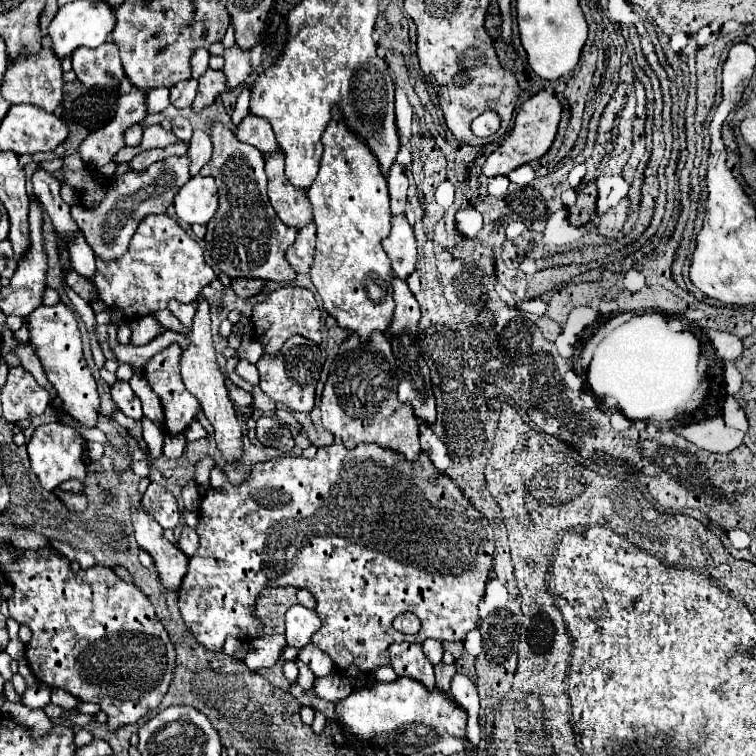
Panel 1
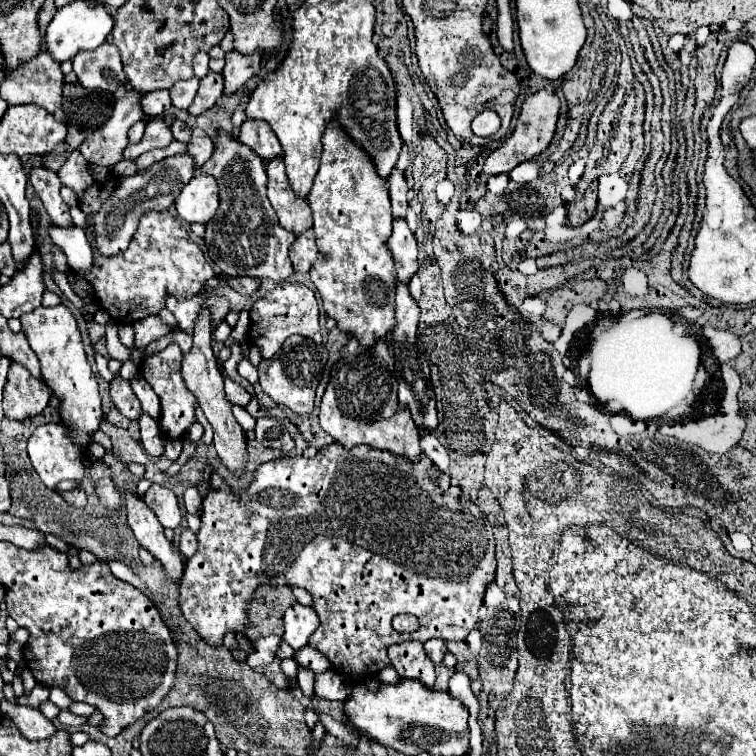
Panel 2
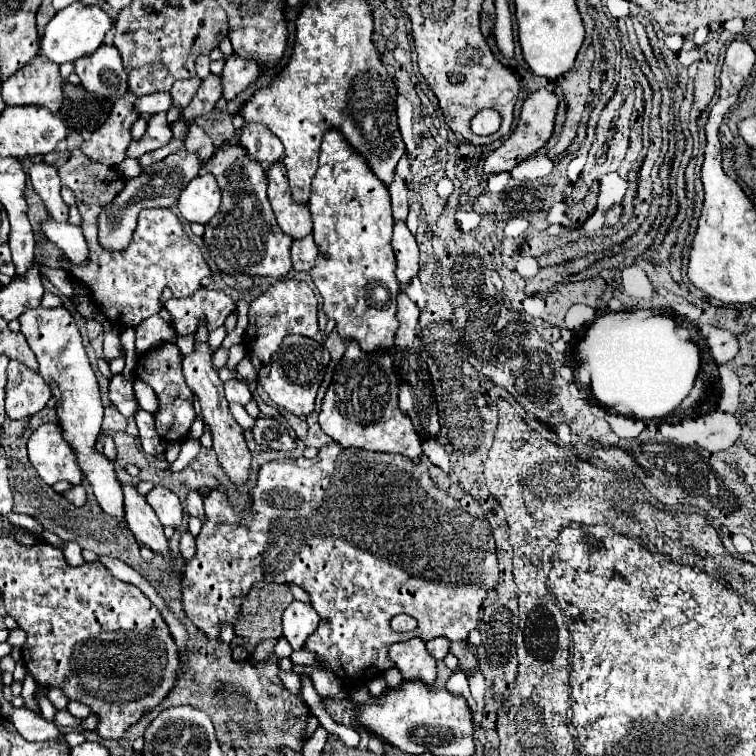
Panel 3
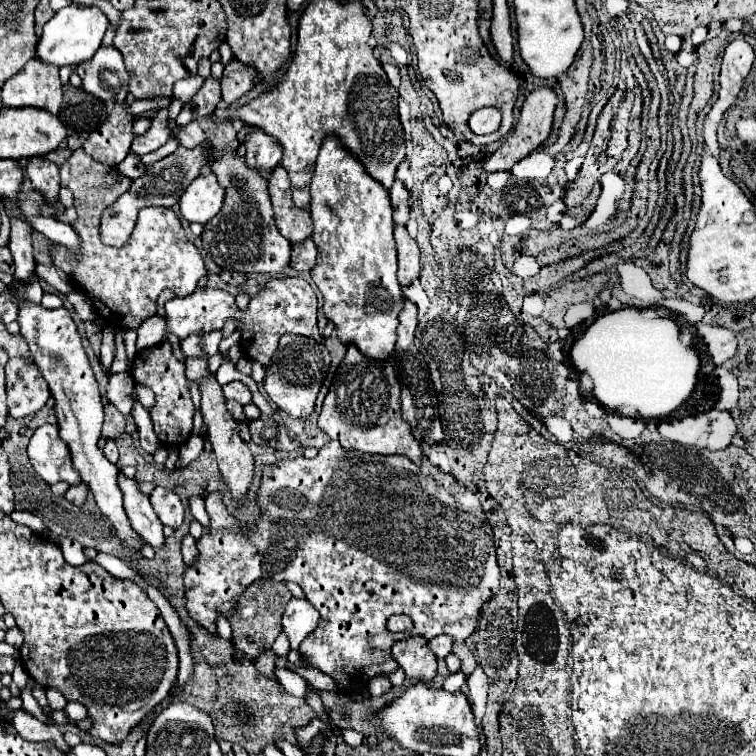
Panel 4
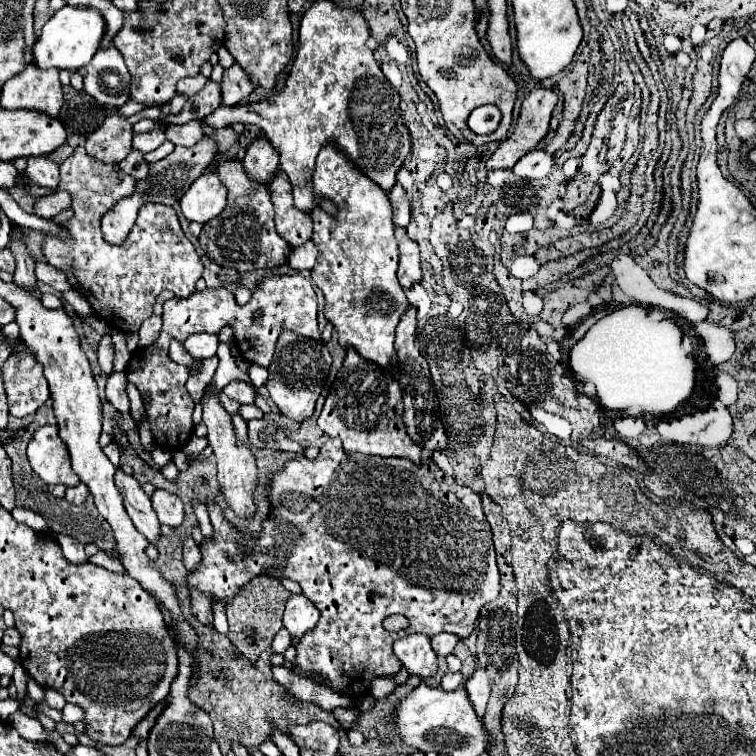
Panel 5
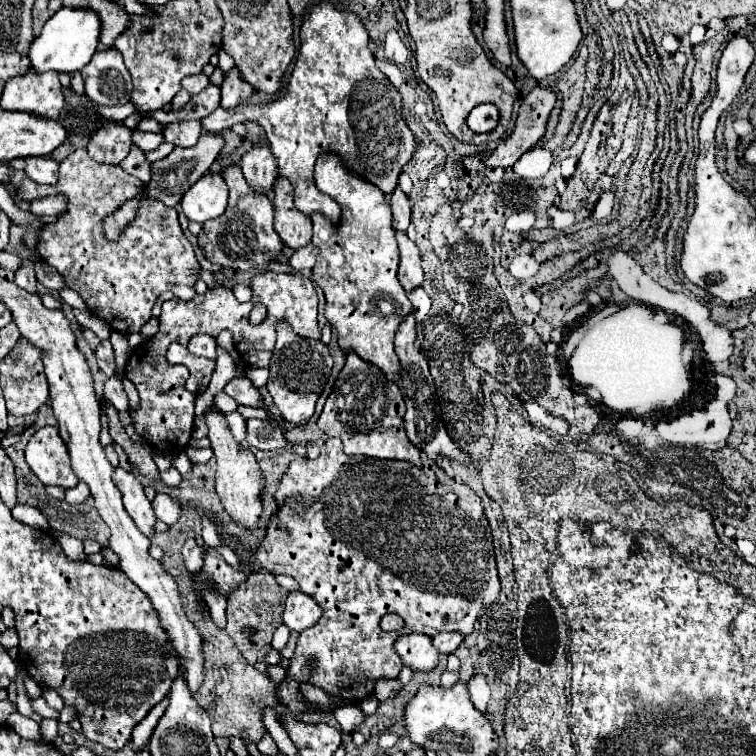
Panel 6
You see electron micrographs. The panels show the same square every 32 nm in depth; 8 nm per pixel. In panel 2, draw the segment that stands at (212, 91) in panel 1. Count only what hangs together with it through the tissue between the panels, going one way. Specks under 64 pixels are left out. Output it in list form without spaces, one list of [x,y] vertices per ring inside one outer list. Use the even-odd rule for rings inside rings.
[[[210,72],[206,78],[200,80],[200,88],[198,88],[198,94],[194,98],[194,102],[188,106],[188,114],[190,116],[198,116],[206,110],[210,110],[216,100],[222,96],[222,74],[216,74],[216,72]]]

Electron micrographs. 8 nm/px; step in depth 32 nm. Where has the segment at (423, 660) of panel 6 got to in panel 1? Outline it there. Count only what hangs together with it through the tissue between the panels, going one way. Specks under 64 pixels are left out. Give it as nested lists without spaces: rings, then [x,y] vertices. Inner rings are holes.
[[[416,642],[392,644],[388,648],[388,654],[390,666],[398,676],[406,676],[422,682],[428,688],[434,688],[434,666],[422,652],[422,644]]]

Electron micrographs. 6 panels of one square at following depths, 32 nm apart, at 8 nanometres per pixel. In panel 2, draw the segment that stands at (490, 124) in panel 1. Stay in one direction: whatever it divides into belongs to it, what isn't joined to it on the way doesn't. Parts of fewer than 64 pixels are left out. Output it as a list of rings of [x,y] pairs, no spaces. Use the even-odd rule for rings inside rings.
[[[484,110],[472,120],[472,132],[476,136],[490,136],[500,128],[500,116],[494,110]]]

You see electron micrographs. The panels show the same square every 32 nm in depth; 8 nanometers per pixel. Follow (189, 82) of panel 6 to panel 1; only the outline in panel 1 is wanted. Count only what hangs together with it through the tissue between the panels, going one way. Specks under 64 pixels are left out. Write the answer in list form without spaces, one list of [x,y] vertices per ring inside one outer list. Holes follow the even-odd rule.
[[[194,78],[174,84],[174,88],[170,88],[170,102],[176,108],[188,108],[196,96],[196,86],[198,82]]]

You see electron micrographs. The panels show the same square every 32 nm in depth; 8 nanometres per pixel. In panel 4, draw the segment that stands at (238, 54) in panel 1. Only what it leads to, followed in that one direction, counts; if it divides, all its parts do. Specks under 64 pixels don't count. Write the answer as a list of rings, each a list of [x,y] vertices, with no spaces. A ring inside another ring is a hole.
[[[232,60],[224,68],[224,76],[220,80],[220,84],[222,84],[222,100],[230,106],[238,98],[246,96],[254,86],[252,80],[254,80],[254,70],[238,64],[236,60]]]

